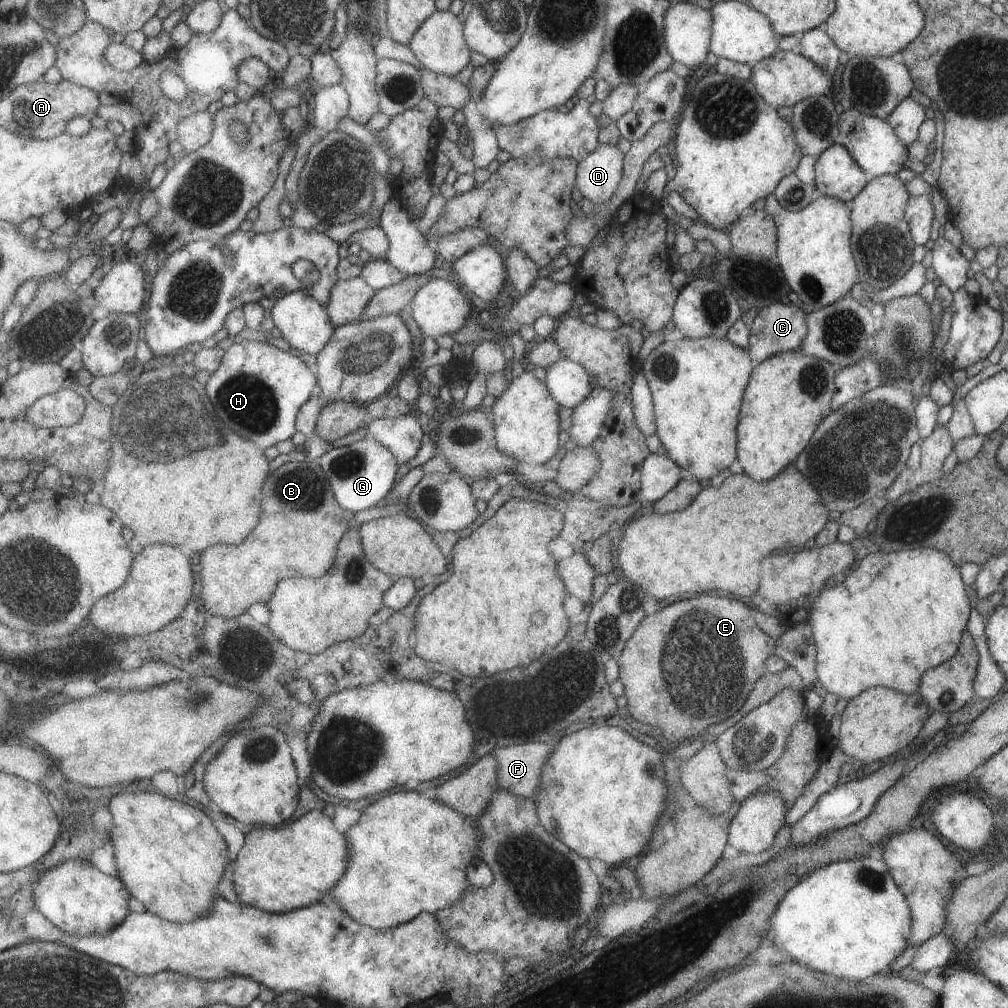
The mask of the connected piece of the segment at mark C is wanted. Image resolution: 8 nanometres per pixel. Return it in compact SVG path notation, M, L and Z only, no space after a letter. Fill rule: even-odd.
M779 301L758 310L749 326L750 360L757 364L783 351L797 351L806 334L805 316L797 306Z

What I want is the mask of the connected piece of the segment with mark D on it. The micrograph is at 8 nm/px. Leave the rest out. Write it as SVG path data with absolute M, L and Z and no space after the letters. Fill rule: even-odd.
M603 145L578 162L577 188L583 200L603 204L617 191L621 181L623 154L616 146Z

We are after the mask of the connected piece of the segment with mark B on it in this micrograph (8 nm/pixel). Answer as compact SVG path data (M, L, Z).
M318 462L285 463L275 474L269 476L264 486L263 522L257 526L255 534L239 546L213 546L203 554L203 602L218 617L237 618L244 615L253 602L269 602L277 590L277 584L283 578L291 576L325 576L336 563L337 551L341 539L347 534L354 512L345 510L337 500L325 469Z

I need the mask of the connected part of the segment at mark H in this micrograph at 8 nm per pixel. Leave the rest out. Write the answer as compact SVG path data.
M239 340L225 352L222 365L206 384L221 420L263 450L293 438L301 407L318 393L318 377L311 368L298 358L299 353L279 350L267 340Z

